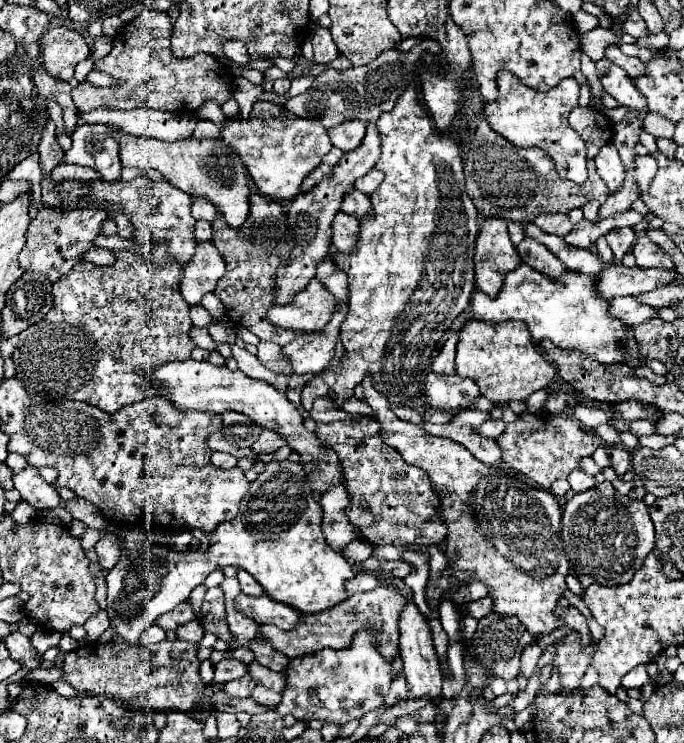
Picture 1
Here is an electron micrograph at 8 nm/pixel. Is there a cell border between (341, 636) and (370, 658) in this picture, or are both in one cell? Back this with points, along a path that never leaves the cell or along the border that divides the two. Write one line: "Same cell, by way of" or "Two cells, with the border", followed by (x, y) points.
Two cells, with the border (326, 649), (331, 648), (334, 650), (342, 651), (343, 649), (351, 648), (353, 647), (354, 636), (357, 635), (359, 631), (365, 630)

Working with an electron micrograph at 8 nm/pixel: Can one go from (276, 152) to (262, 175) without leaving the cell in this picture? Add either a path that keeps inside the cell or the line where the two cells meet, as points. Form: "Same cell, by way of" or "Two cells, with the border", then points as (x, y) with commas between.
Same cell, by way of (270, 163)

